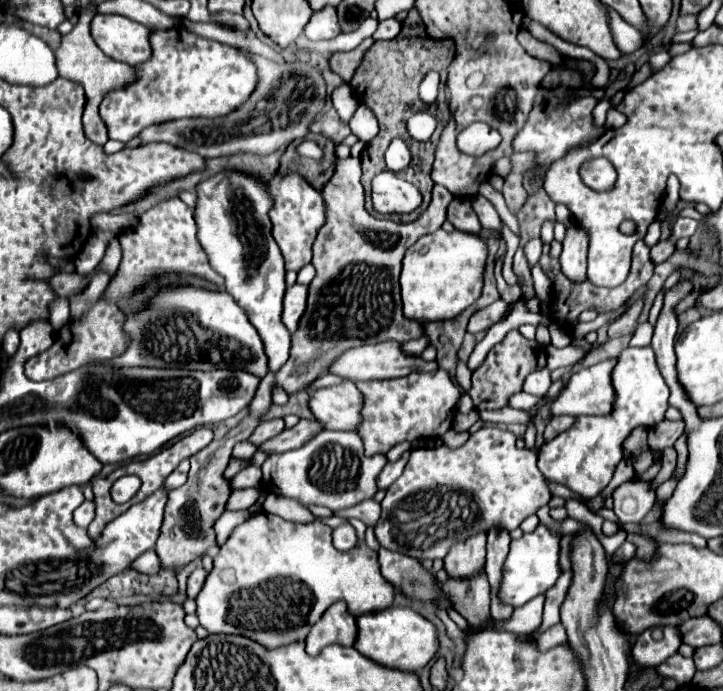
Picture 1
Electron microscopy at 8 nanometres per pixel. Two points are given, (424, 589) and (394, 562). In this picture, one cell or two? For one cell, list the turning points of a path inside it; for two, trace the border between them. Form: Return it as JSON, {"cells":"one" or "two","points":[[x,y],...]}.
{"cells":"one","points":[[408,575]]}

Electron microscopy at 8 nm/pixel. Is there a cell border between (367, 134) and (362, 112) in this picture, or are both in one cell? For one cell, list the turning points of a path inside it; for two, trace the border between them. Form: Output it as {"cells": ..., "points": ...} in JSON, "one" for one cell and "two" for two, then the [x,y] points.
{"cells":"one","points":[[363,123]]}

